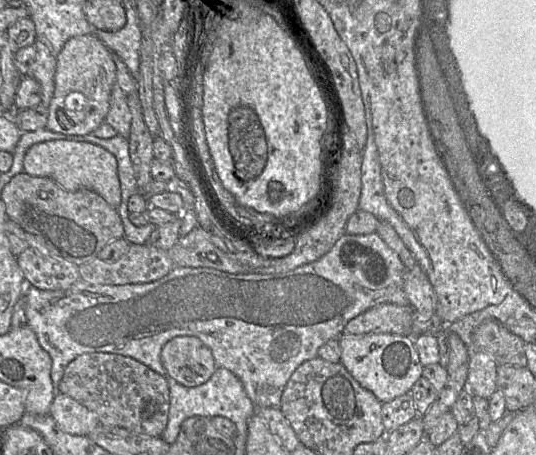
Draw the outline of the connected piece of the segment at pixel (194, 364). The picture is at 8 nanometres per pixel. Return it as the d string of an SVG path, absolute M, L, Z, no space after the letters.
M194 336L169 340L162 348L161 361L169 378L185 387L204 384L217 369L211 350Z

